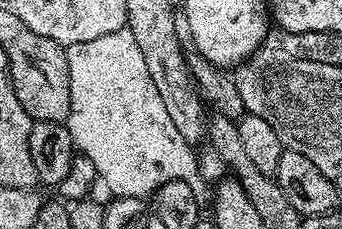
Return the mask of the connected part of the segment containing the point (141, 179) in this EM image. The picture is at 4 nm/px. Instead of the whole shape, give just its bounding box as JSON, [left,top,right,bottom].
[66,27,210,207]

